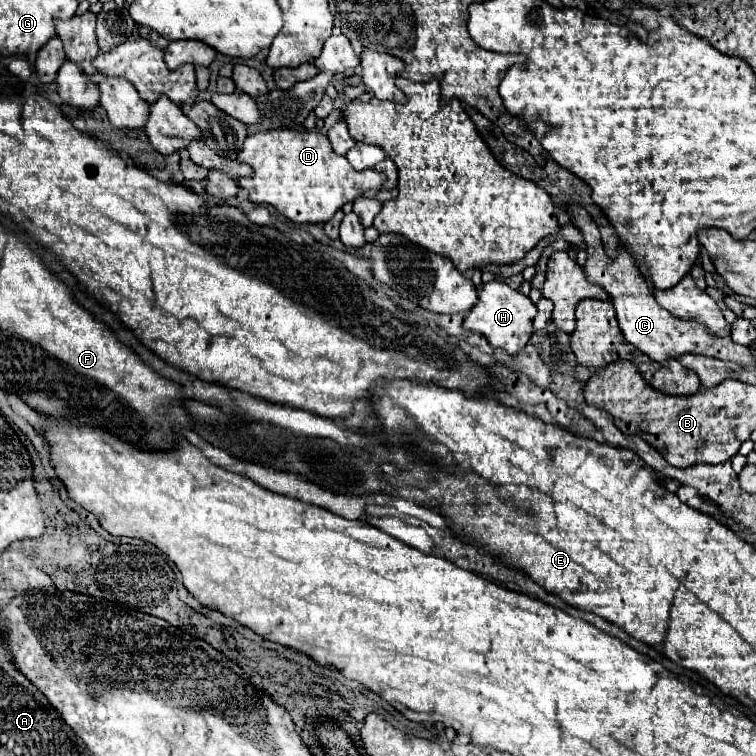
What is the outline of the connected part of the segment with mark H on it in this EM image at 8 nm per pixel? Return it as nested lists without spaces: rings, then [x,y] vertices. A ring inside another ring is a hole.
[[[490,281],[478,287],[478,303],[464,317],[464,329],[486,335],[492,347],[500,347],[510,355],[516,355],[532,337],[532,319],[536,317],[536,305],[520,291],[508,287],[504,281]]]

